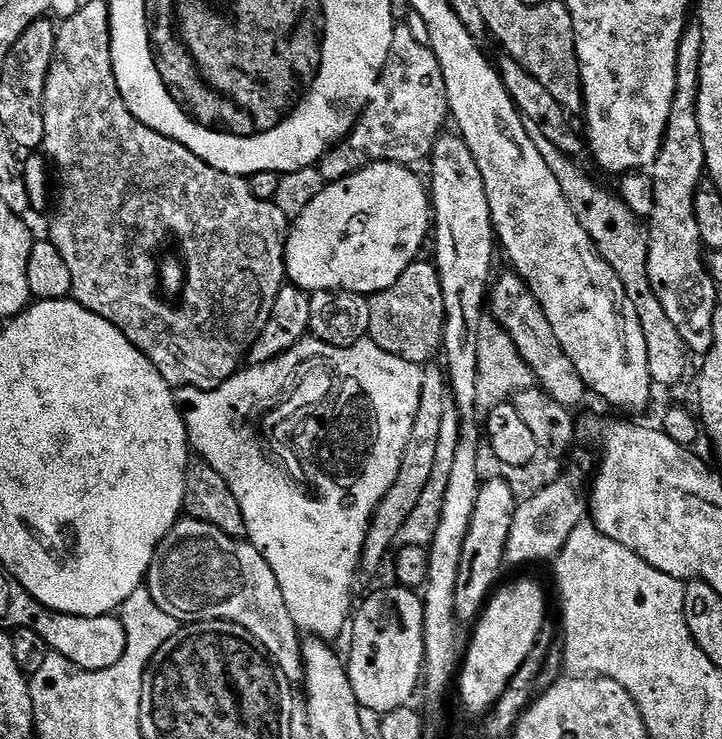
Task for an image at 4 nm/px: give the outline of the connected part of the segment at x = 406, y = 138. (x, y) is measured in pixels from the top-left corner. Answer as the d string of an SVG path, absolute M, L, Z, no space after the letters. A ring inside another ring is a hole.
M403 22L397 23L386 66L376 83L376 92L365 106L364 113L352 131L339 144L328 149L328 153L320 159L318 171L321 181L341 180L374 162L416 166L419 160L427 161L432 155L436 141L445 131L444 123L449 123L449 120L446 78L442 74L442 66L438 66L438 58L421 37L419 40Z

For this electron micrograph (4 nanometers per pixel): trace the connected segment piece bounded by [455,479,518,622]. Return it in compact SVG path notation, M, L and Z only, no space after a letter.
M485 479L481 483L478 502L474 506L474 518L462 550L462 562L459 566L458 586L455 592L455 612L461 621L475 621L478 613L485 607L490 593L497 587L496 579L500 576L500 567L505 567L506 564L504 551L507 548L507 539L510 538L511 523L514 522L517 505L516 492L506 481Z

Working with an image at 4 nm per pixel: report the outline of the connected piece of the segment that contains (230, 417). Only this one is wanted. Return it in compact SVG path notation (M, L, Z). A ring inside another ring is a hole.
M305 338L272 361L245 367L214 390L207 392L199 388L196 392L188 392L188 405L183 408L183 413L191 447L200 451L197 452L199 459L226 478L234 498L238 498L238 506L242 506L247 539L264 555L266 562L270 562L270 570L274 570L274 578L278 578L278 586L282 586L282 598L286 598L290 618L294 618L297 628L313 637L332 642L343 628L345 631L349 627L354 612L352 591L356 588L356 575L362 572L360 559L364 553L366 534L377 506L386 498L402 470L406 446L418 418L423 378L424 368L421 365L406 362L406 358L398 358L382 350L371 338L365 338L351 348L331 348L315 338Z

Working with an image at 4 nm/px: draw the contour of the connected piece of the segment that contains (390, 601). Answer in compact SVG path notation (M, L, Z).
M403 586L384 588L376 592L364 605L357 607L350 624L352 653L346 656L348 677L361 709L377 714L393 712L411 705L416 687L424 675L424 601L413 589Z

